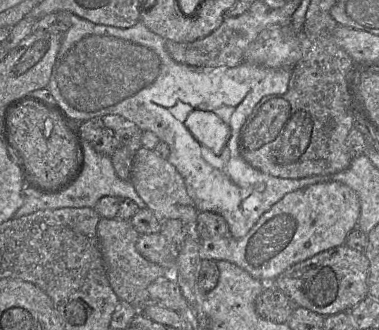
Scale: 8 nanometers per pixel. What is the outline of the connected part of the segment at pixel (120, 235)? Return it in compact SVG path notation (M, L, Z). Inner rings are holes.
M101 218L97 235L109 283L120 301L138 308L147 304L147 288L154 281L166 277L172 269L166 269L145 259L136 249L140 234L129 220Z

